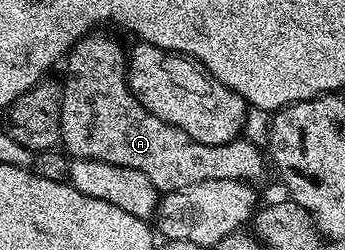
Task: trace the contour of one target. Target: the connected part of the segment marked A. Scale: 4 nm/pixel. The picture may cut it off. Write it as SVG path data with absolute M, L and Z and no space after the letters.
M94 32L81 39L67 55L63 88L63 108L61 109L61 146L70 159L90 158L103 160L107 164L119 164L123 168L135 168L143 172L158 192L182 190L191 184L203 184L203 180L239 180L256 183L256 178L265 174L267 158L262 147L246 142L239 136L233 142L222 146L199 144L179 128L159 120L129 90L129 81L125 78L127 65L126 47L121 47L109 32Z

